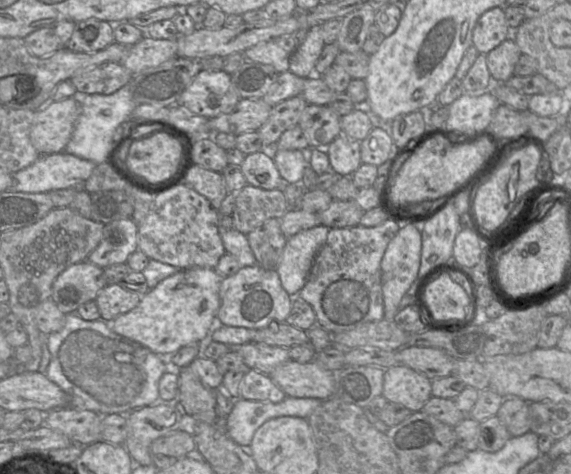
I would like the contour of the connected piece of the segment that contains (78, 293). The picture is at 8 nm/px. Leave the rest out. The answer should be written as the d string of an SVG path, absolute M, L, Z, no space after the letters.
M85 260L70 265L56 277L50 298L67 314L88 301L94 301L105 285L104 269Z

